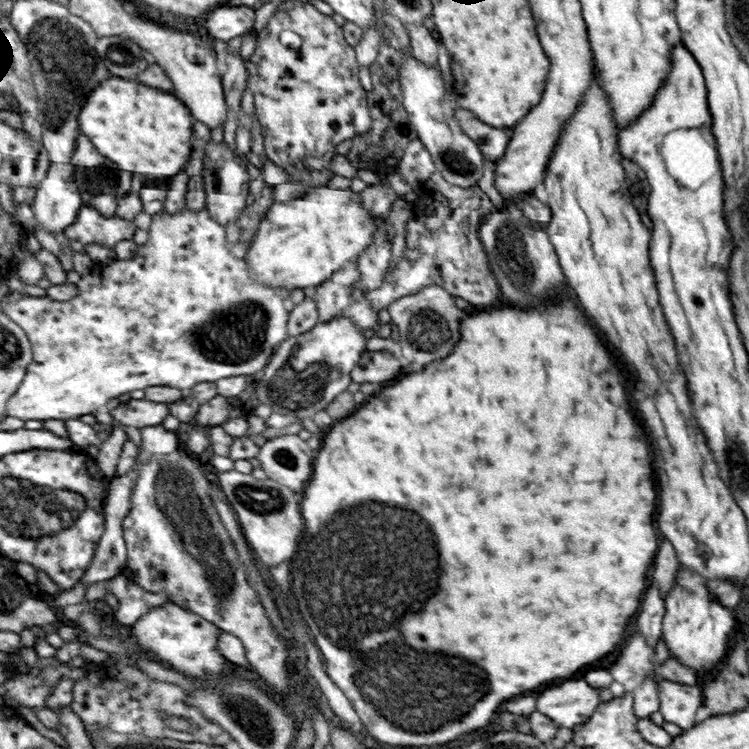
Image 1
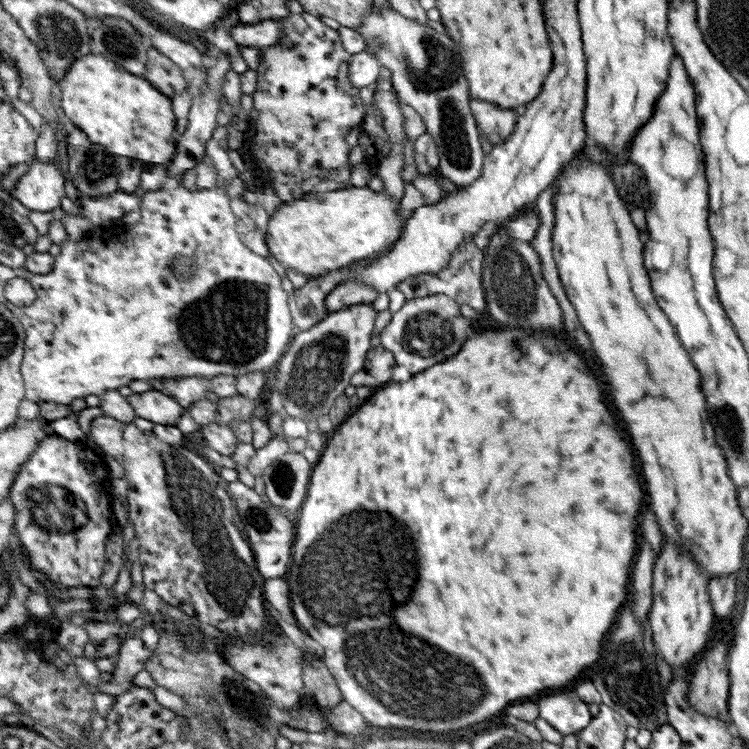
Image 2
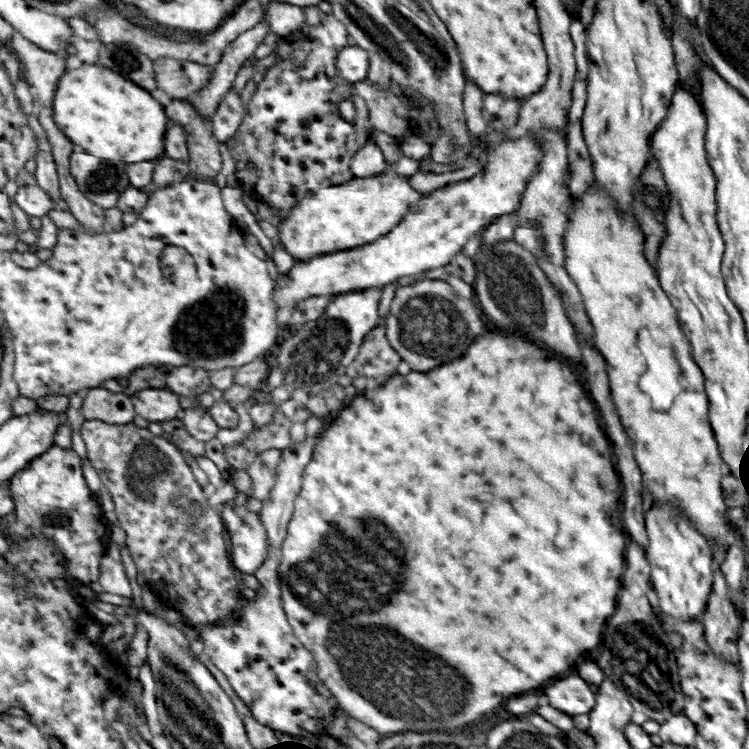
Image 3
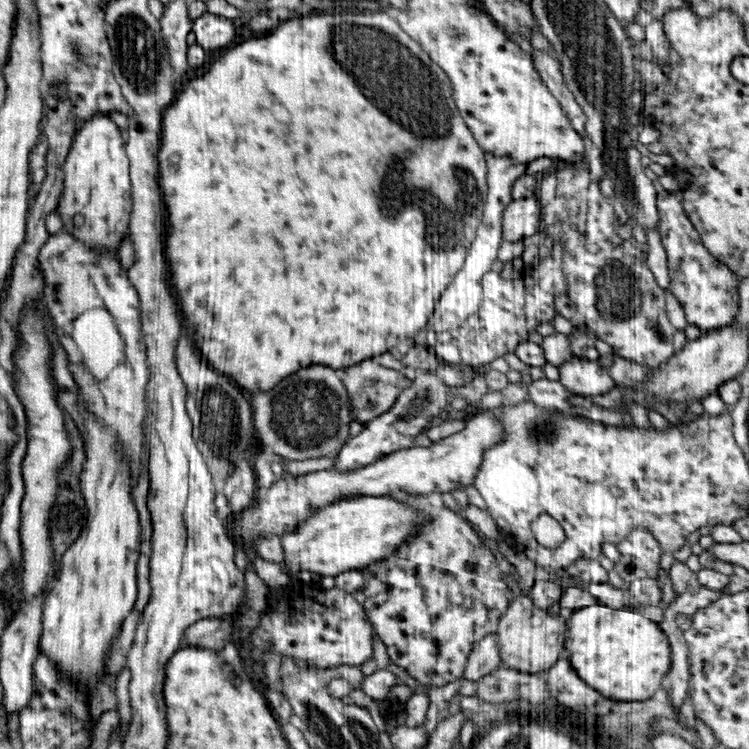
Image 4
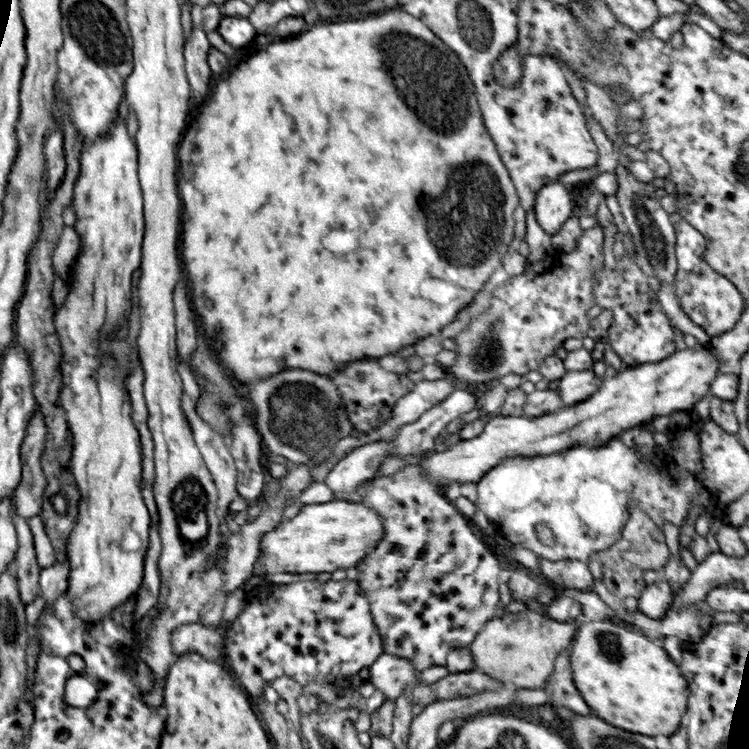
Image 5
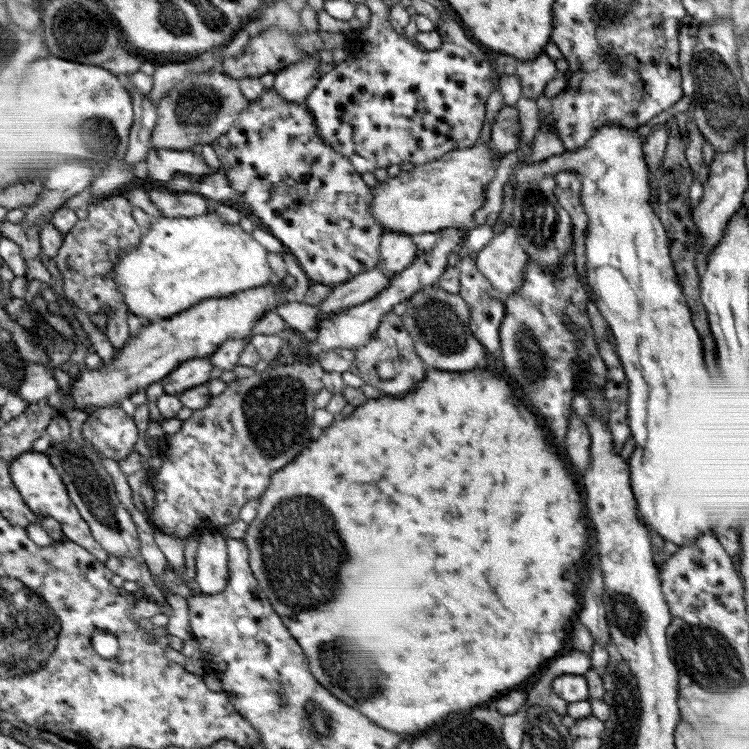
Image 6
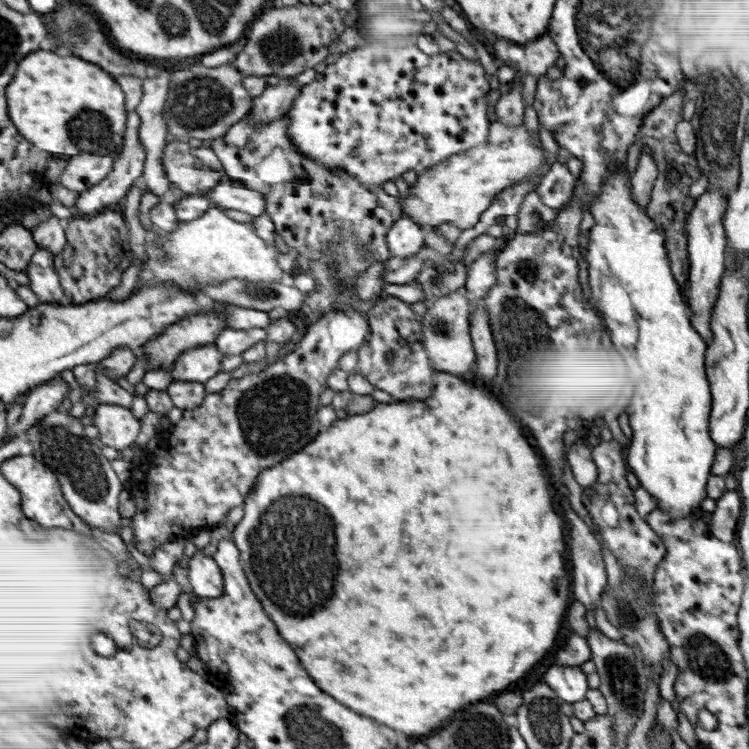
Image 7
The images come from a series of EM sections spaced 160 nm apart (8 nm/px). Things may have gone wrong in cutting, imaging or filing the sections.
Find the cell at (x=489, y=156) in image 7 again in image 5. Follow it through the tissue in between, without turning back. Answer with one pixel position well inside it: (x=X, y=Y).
(x=329, y=535)

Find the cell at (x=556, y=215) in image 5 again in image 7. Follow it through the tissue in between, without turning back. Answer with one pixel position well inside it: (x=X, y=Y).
(x=207, y=580)

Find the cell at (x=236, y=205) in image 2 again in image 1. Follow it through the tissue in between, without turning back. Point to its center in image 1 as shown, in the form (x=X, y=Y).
(x=240, y=234)

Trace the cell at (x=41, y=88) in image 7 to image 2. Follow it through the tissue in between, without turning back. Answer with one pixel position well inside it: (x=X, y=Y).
(x=128, y=113)

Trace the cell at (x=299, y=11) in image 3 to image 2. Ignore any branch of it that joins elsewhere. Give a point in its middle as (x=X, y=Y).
(x=267, y=34)

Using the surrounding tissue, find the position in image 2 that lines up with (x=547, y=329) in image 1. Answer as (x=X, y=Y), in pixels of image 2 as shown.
(x=541, y=335)

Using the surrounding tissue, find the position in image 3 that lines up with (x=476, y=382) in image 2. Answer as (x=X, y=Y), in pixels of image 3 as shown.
(x=483, y=379)

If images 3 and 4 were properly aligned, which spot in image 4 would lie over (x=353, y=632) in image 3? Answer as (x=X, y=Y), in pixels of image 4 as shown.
(x=413, y=120)

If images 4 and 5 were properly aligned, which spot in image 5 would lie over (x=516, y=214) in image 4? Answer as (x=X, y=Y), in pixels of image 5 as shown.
(x=534, y=216)

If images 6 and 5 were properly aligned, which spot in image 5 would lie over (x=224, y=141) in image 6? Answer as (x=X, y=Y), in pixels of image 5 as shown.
(x=488, y=616)

